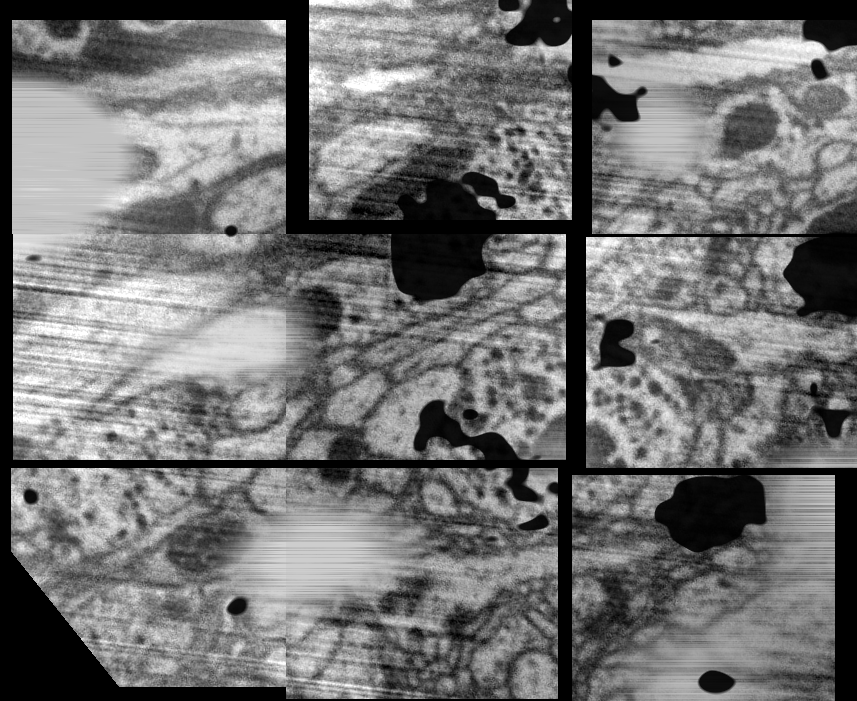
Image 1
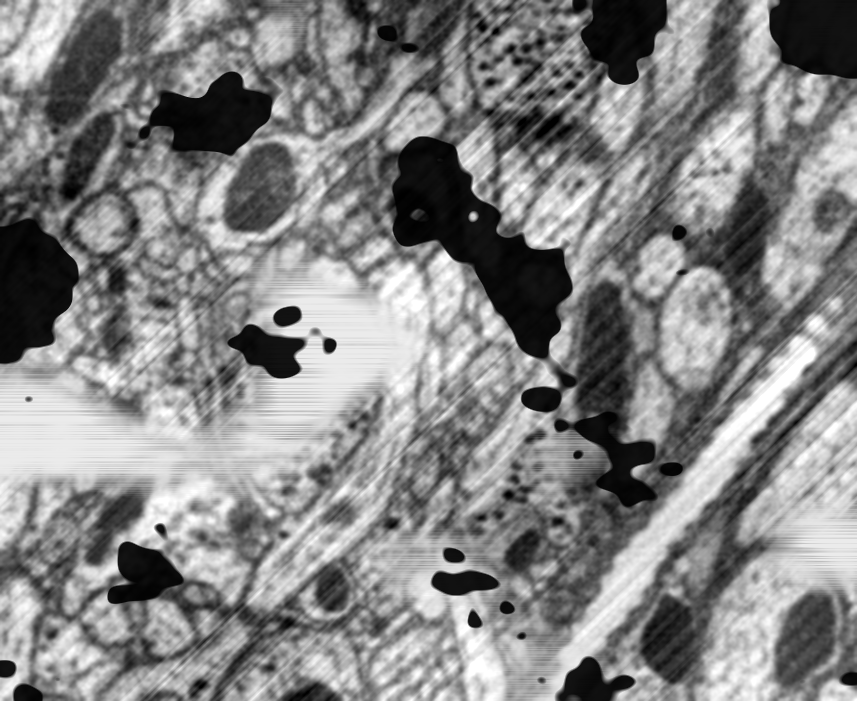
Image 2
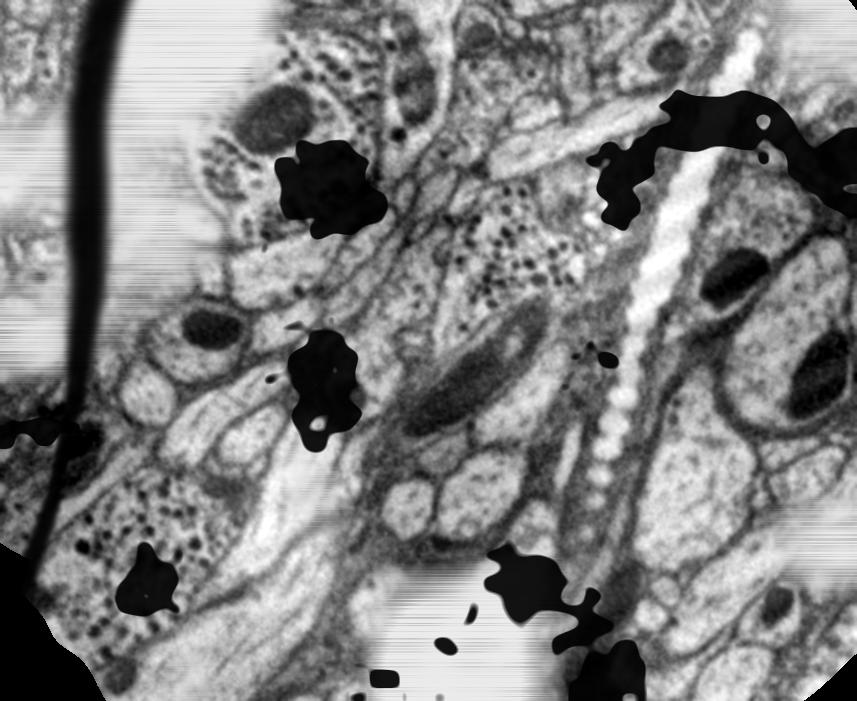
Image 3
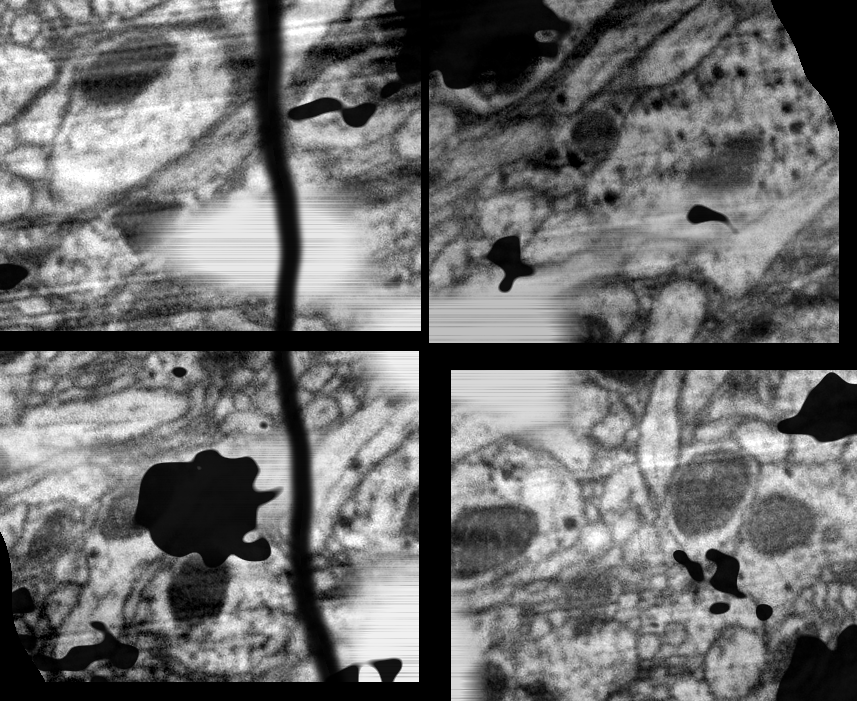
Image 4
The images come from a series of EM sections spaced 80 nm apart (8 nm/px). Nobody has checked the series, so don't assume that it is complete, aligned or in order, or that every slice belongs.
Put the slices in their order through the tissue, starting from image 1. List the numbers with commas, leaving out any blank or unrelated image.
1, 3, 2, 4

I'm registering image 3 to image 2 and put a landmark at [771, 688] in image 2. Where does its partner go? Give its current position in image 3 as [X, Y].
[831, 329]

